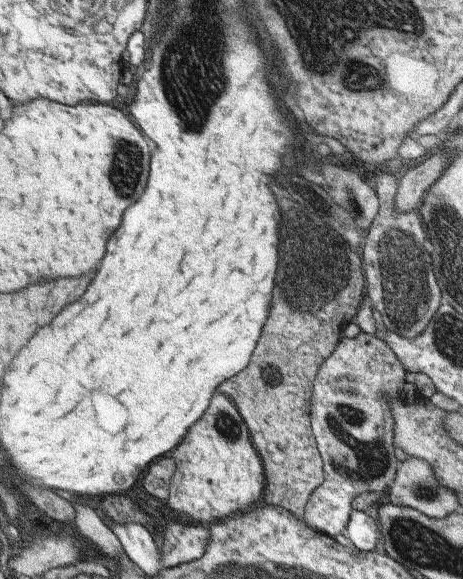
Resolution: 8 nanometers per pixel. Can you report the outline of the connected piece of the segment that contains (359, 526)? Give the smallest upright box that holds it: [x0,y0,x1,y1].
[344,509,379,551]

